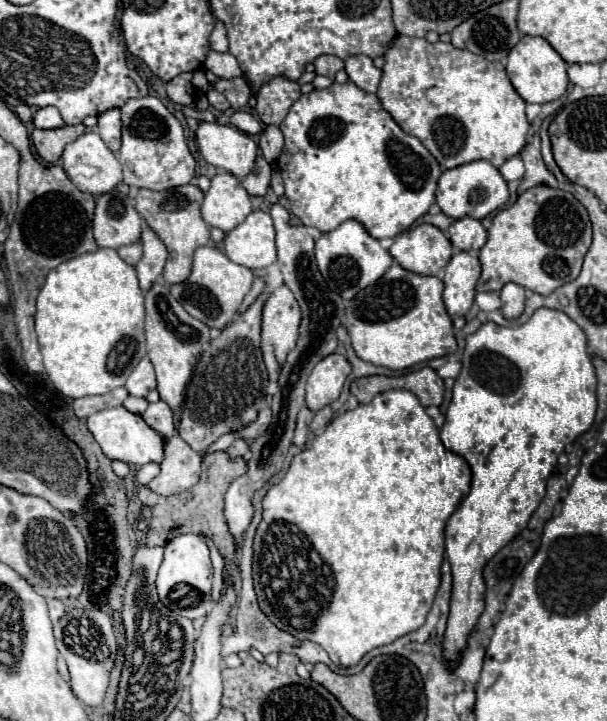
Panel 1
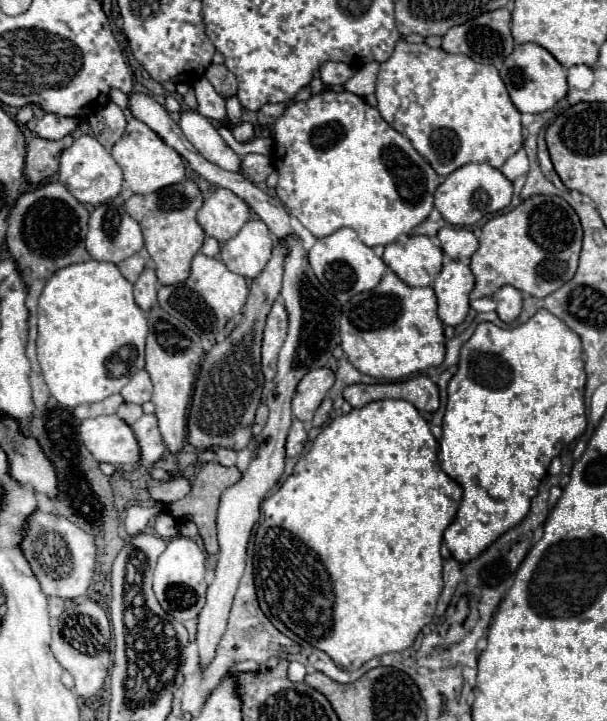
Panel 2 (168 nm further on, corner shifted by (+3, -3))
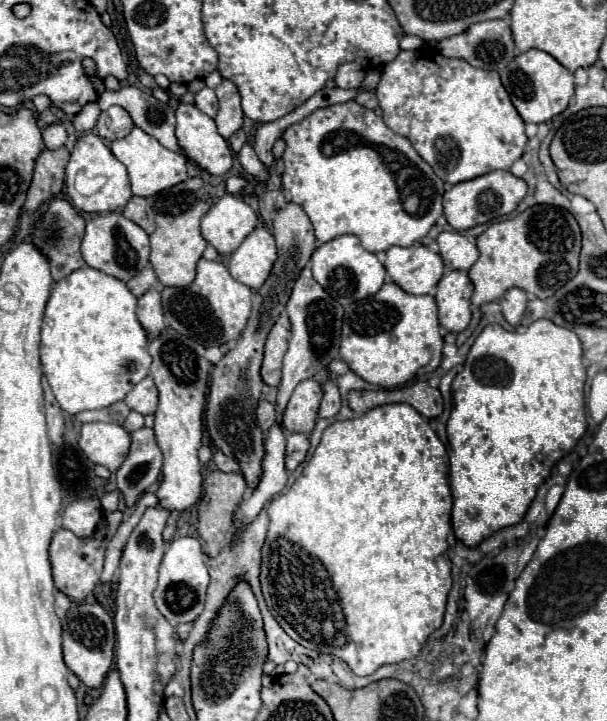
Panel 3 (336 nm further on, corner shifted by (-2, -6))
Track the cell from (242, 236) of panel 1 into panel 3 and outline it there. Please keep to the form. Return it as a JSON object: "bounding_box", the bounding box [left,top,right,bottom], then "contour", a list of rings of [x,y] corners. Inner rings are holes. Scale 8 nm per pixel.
{"bounding_box":[230,228,276,290],"contour":[[[254,228],[238,250],[230,254],[230,274],[238,282],[258,290],[268,278],[276,258],[274,236],[266,228]]]}

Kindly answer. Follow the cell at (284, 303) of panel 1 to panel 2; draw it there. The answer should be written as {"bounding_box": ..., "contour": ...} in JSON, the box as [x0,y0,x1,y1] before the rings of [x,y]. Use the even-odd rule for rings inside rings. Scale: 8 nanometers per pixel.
{"bounding_box":[261,301,287,381],"contour":[[[275,301],[271,307],[271,313],[265,323],[265,333],[263,333],[263,359],[261,359],[261,369],[267,381],[275,377],[275,363],[277,363],[277,353],[285,341],[287,335],[287,311],[281,301]]]}

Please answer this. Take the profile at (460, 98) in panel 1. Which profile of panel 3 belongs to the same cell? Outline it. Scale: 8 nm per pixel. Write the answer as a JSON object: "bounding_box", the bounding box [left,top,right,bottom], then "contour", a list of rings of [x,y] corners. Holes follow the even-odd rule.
{"bounding_box":[376,48,528,184],"contour":[[[434,48],[402,50],[396,60],[384,66],[376,96],[386,126],[408,138],[416,152],[434,168],[436,176],[448,184],[472,180],[492,170],[510,170],[510,166],[522,156],[528,142],[524,134],[524,120],[510,102],[510,96],[496,72],[474,68],[460,58],[446,58]]]}

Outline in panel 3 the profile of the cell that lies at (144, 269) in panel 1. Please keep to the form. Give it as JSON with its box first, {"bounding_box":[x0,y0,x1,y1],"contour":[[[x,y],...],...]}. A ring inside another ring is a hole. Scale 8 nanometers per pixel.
{"bounding_box":[138,288,164,336],"contour":[[[150,288],[146,294],[138,298],[138,320],[148,330],[148,336],[156,336],[156,332],[164,330],[164,316],[162,316],[162,300],[156,288]]]}

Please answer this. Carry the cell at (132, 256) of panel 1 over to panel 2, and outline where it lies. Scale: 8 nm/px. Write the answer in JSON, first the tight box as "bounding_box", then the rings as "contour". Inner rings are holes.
{"bounding_box":[119,255,147,283],"contour":[[[133,255],[133,257],[125,259],[123,263],[119,263],[119,271],[121,271],[121,275],[123,275],[127,281],[135,283],[135,281],[139,279],[141,271],[145,269],[145,265],[147,265],[147,261],[145,261],[141,255]]]}

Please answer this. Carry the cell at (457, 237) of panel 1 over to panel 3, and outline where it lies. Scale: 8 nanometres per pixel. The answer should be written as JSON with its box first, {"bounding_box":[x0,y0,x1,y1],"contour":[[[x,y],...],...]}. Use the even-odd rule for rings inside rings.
{"bounding_box":[436,232,480,270],"contour":[[[442,232],[436,242],[444,264],[454,270],[468,270],[480,256],[476,244],[460,232]]]}

